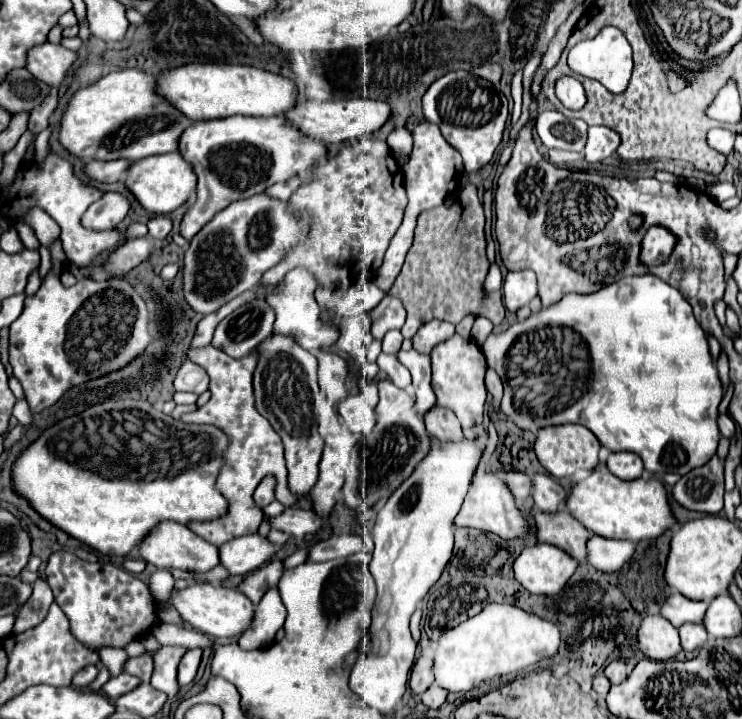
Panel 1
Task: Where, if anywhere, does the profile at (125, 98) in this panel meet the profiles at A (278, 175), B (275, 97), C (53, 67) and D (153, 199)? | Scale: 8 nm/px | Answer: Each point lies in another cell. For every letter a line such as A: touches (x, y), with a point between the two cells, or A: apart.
A: touches (182, 134)
B: touches (168, 102)
C: apart
D: touches (152, 154)

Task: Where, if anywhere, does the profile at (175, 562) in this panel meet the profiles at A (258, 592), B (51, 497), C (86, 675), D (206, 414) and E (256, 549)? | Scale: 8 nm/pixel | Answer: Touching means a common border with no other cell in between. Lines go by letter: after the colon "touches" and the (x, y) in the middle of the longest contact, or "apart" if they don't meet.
A: apart
B: touches (155, 526)
C: apart
D: touches (201, 537)
E: touches (218, 554)

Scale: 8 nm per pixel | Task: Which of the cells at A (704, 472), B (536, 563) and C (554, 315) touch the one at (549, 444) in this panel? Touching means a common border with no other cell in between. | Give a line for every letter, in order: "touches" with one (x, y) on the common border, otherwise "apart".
A: apart
B: apart
C: touches (577, 424)

